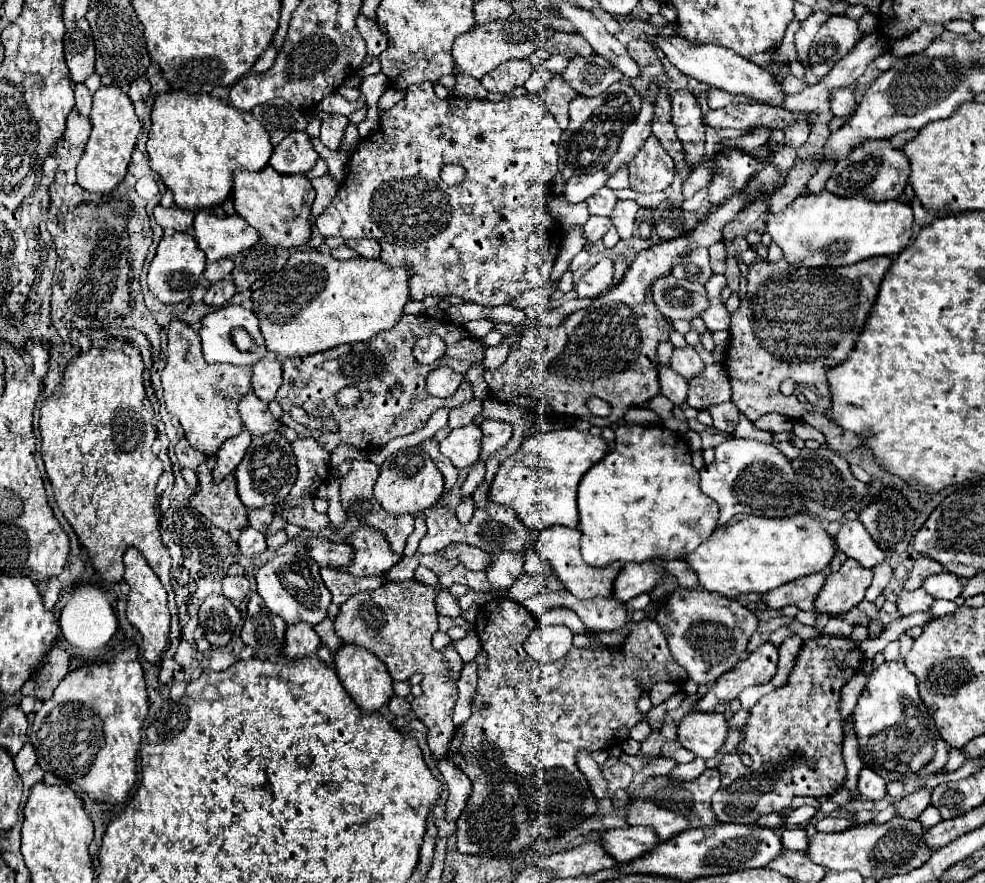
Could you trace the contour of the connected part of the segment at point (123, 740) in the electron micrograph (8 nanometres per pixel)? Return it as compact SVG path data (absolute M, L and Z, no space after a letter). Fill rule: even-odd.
M139 648L117 654L111 662L91 664L69 672L61 684L55 688L53 696L45 700L31 724L31 744L35 746L39 766L45 772L53 772L67 784L81 788L97 802L123 804L129 790L137 780L137 752L141 744L141 726L147 718L149 698L145 690L143 670L139 664Z

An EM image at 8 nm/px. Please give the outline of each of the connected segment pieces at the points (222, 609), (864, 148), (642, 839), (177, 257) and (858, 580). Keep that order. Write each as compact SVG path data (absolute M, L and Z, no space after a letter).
M211 594L211 596L207 596L205 602L199 608L199 626L205 630L205 638L211 642L213 648L221 648L221 646L225 646L231 640L231 636L233 636L235 626L239 624L239 620L241 620L239 610L223 594Z
M887 140L865 142L857 146L847 160L835 164L833 174L825 184L825 190L843 198L865 196L869 200L895 200L903 194L909 172L911 172L911 164L899 148L891 148Z
M629 826L629 828L615 828L605 832L601 840L603 848L619 862L631 862L645 856L649 850L657 848L661 842L653 828L645 826Z
M173 232L173 234L163 236L163 240L157 246L155 258L149 264L147 286L159 302L177 304L177 302L187 300L193 294L203 270L205 270L205 254L203 250L199 250L193 236L185 232Z
M847 558L839 572L827 576L825 586L817 594L815 610L829 616L849 612L865 598L865 590L869 588L871 580L873 570L865 570L865 566L853 562L853 558Z

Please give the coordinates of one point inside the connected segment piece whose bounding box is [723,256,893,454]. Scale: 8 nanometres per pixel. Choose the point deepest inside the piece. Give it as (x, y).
(798, 324)

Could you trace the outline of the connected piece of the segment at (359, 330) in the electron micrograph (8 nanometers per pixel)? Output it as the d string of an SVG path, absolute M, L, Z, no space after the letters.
M295 252L281 272L251 294L253 312L259 318L267 350L283 362L285 358L325 352L339 344L365 342L377 332L393 328L403 314L405 302L409 300L407 276L409 274L403 268L389 268L381 260L335 260L331 254Z

